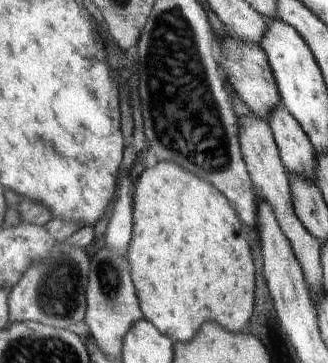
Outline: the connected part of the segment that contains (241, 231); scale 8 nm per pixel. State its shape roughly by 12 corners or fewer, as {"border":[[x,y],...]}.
{"border":[[167,160],[134,186],[128,265],[174,342],[255,310],[247,232]]}

